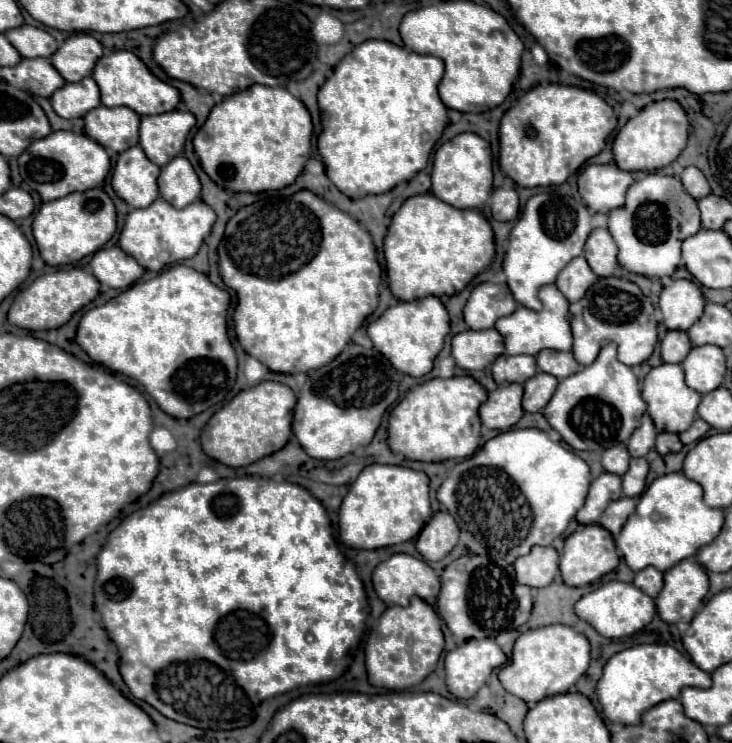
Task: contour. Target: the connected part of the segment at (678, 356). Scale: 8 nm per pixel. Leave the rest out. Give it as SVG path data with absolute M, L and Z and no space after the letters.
M668 332L660 344L664 362L682 362L692 350L692 342L686 332Z

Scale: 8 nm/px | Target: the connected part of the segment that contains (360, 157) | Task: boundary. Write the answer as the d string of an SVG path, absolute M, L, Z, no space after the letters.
M366 40L342 58L318 92L318 106L322 112L318 152L326 164L328 178L340 192L352 198L382 194L426 168L430 152L448 124L448 108L438 96L442 74L444 62L440 58L416 54L410 48L396 46L388 40Z

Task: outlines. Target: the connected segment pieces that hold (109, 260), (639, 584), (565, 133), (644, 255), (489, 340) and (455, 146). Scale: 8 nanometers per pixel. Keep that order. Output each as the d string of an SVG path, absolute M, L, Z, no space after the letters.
M120 246L98 250L90 262L90 270L100 284L118 290L132 286L144 274L144 268L132 256L122 252Z
M648 566L640 572L636 572L634 576L634 586L638 590L642 590L644 594L648 594L650 598L656 598L664 586L664 580L662 580L662 572L656 570L654 566Z
M560 84L534 86L500 120L500 170L524 188L564 184L586 160L604 150L606 138L612 134L616 124L618 120L614 110L594 92Z
M644 176L628 188L626 204L608 214L608 230L620 250L618 262L626 270L648 278L672 276L680 266L680 246L684 238L694 236L700 228L698 204L684 192L682 182L676 176Z
M496 328L490 330L466 330L452 338L452 356L456 360L456 366L464 370L484 370L488 364L492 364L498 356L504 354L504 340L500 338L500 332Z
M464 132L444 142L434 154L432 194L454 208L478 208L492 192L492 148L478 134Z

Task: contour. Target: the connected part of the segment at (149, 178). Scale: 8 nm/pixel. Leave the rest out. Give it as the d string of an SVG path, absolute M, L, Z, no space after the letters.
M140 146L124 150L112 172L114 192L132 208L150 206L158 196L160 166L150 162Z

